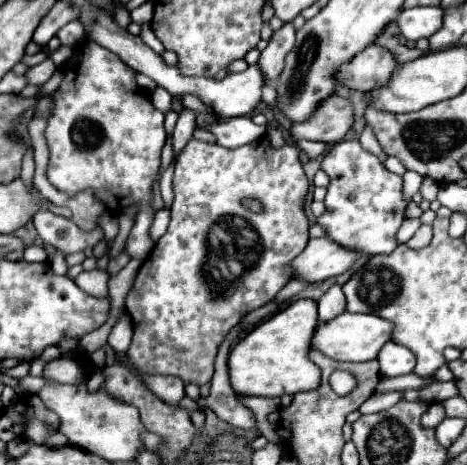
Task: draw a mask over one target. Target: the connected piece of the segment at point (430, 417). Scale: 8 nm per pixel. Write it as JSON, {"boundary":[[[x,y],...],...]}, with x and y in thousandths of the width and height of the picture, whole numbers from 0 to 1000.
{"boundary":[[[923,867],[914,888],[901,897],[901,914],[910,923],[931,923],[953,901],[953,880],[944,867]]]}

